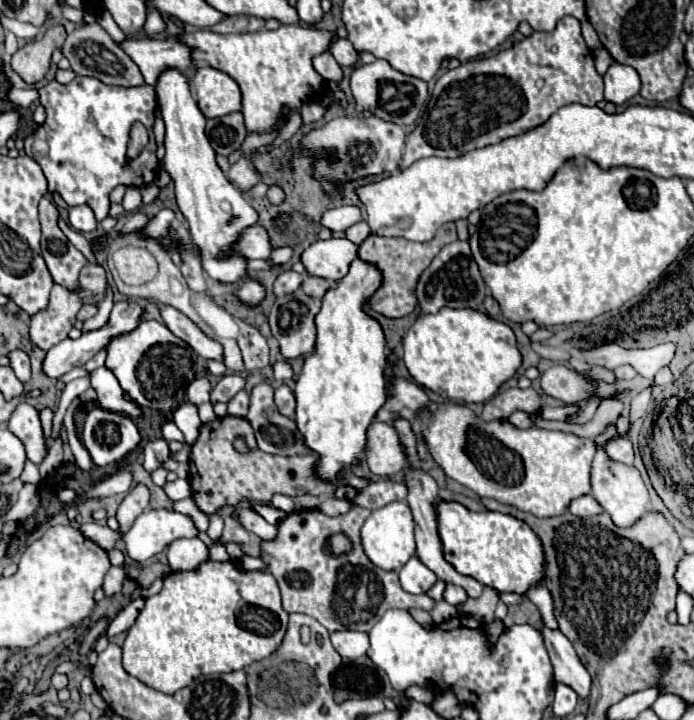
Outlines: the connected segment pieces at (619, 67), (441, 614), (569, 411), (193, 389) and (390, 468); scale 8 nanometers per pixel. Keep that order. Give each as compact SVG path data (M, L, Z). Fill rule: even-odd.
M617 62L609 66L609 70L603 76L603 82L605 82L605 100L613 104L625 104L629 98L639 94L641 88L641 80L635 68Z
M445 600L435 602L435 604L433 604L433 608L431 608L431 618L433 618L433 622L435 622L435 624L441 624L441 622L449 620L449 618L451 618L451 616L455 616L455 614L457 614L457 608L455 608L455 606L451 606L451 604L447 604Z
M567 404L567 406L557 406L557 408L543 408L543 410L541 410L541 418L545 418L545 420L563 421L565 418L577 414L577 412L579 412L577 406Z
M197 378L193 380L193 384L189 384L187 388L187 396L189 396L189 402L193 402L195 406L203 404L203 402L209 402L209 394L211 394L211 384L207 378Z
M373 422L367 432L365 444L365 460L373 474L379 476L393 476L403 472L405 468L405 454L399 442L399 434L391 424Z

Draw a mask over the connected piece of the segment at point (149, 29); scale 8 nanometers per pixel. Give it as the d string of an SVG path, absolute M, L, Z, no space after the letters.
M147 6L147 22L145 22L143 32L145 32L147 36L151 36L151 34L163 34L165 28L167 28L167 24L165 24L165 20L163 20L163 14L161 14L157 8Z

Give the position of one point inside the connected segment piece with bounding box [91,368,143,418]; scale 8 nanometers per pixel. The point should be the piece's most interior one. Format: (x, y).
(110, 396)

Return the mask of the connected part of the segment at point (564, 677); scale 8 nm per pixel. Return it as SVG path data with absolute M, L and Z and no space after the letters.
M543 626L541 632L555 668L555 682L573 688L581 700L589 698L591 676L587 668L581 664L573 644L569 644L569 640L559 630L549 630Z

